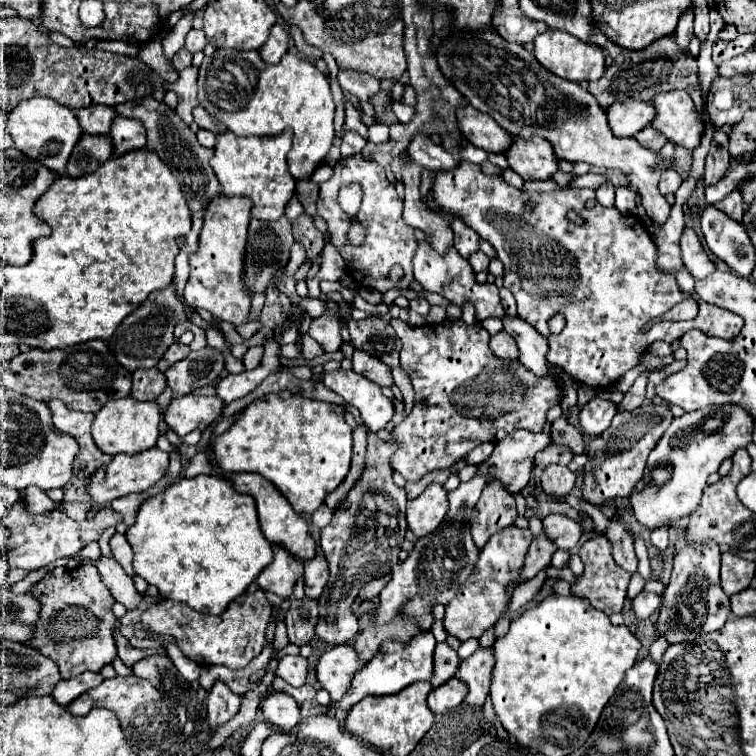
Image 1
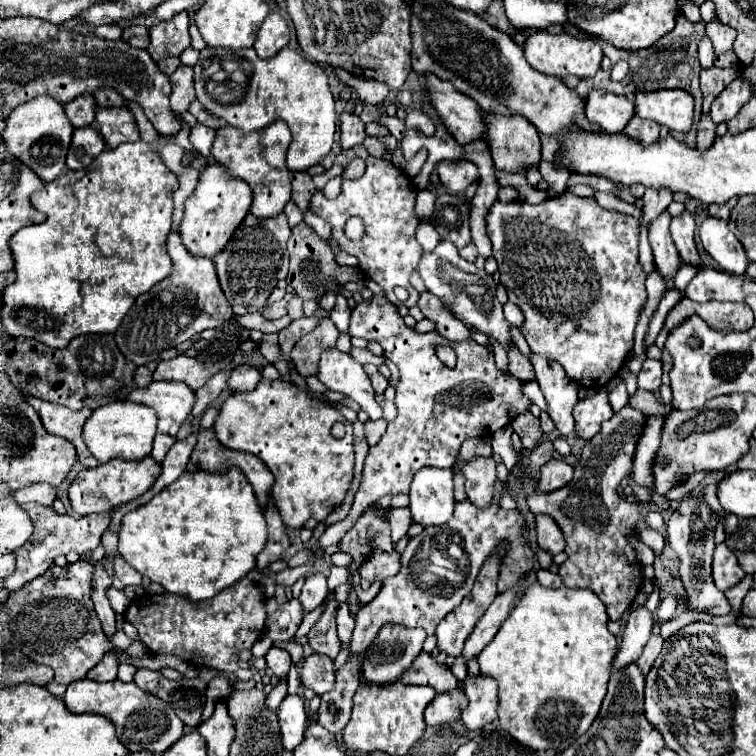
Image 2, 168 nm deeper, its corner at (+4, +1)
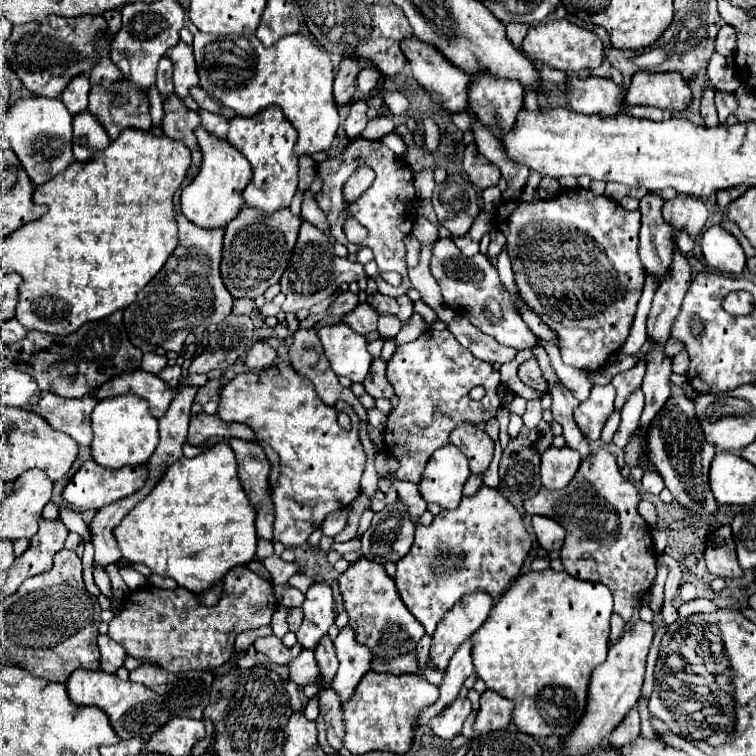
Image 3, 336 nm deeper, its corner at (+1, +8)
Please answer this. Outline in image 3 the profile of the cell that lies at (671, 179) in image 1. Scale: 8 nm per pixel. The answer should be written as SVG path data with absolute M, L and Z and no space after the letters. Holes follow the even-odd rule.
M651 193L641 199L639 207L643 215L639 259L645 275L653 275L657 281L663 281L675 255L675 229L663 221L661 207L663 199Z

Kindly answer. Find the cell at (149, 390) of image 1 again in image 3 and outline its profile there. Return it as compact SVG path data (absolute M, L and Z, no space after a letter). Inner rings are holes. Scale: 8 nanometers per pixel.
M147 353L147 355L143 355L141 369L149 371L149 373L159 373L159 369L163 369L165 365L167 365L167 357L159 357L155 353Z

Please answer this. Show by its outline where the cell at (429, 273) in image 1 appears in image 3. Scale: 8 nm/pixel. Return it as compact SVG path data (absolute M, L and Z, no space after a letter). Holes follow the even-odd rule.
M439 239L433 245L431 275L437 279L447 307L451 307L457 315L467 317L485 335L497 339L501 345L515 349L531 349L537 345L537 337L527 329L527 325L523 325L523 319L519 317L519 311L509 291L503 287L497 269L489 263L489 259L483 253L465 257L463 253L459 253L453 241Z

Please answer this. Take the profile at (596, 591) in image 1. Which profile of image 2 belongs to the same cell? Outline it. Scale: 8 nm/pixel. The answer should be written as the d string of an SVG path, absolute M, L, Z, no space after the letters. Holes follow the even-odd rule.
M624 406L602 424L602 430L592 440L586 442L568 486L548 494L534 492L528 496L530 512L552 516L566 536L568 560L558 572L564 586L592 590L604 602L610 620L622 618L624 610L634 602L642 582L640 562L626 540L626 534L636 528L638 518L618 518L620 498L616 490L632 472L634 452L644 426L646 416L640 410Z

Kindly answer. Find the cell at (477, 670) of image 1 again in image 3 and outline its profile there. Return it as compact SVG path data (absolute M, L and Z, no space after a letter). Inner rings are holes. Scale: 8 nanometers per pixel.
M487 689L481 695L481 707L477 711L477 721L475 721L475 735L507 729L511 725L511 711L513 711L513 701L507 701L505 697L499 697Z

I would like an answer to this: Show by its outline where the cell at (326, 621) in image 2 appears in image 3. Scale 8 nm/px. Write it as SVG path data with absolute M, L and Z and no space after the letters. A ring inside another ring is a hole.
M323 637L323 641L319 643L319 647L315 649L315 659L319 663L321 669L321 677L319 677L319 687L325 689L331 685L335 673L337 673L337 657L335 657L335 647L331 643L329 637Z

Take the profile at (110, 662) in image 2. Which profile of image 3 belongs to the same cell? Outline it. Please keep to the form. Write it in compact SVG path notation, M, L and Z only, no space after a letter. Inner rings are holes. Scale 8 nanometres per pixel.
M99 635L97 645L101 651L101 669L105 673L115 673L123 665L123 657L125 657L121 645L111 641L111 637L107 635Z

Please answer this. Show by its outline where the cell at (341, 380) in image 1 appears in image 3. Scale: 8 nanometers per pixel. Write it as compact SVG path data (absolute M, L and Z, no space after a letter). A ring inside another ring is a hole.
M325 325L317 333L325 357L337 375L349 377L351 381L363 381L371 367L371 355L367 351L367 339L353 331L349 325Z

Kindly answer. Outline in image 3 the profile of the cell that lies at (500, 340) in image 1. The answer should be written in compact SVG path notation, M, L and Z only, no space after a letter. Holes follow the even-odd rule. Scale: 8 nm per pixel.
M529 359L529 361L525 361L525 363L519 365L519 379L527 387L531 387L535 391L547 391L547 383L543 381L541 369L539 369L539 365L537 365L535 359Z

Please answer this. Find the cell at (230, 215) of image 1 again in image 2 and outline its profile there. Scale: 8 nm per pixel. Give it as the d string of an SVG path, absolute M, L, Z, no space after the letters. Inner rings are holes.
M210 162L204 172L200 172L196 192L186 200L186 212L184 220L180 224L180 238L186 250L192 256L204 256L214 258L218 252L222 252L232 238L234 230L242 224L252 204L252 192L250 188L232 176L224 172L224 168L216 166L216 162Z

